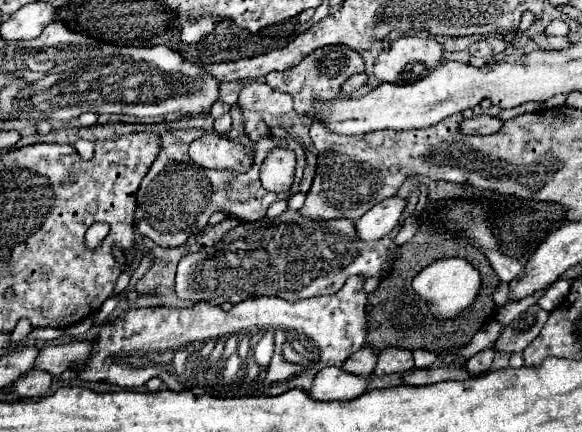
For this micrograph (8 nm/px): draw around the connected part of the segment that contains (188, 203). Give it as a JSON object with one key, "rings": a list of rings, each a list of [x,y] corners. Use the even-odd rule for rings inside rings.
{"rings":[[[289,138],[291,148],[297,154],[297,172],[295,172],[295,182],[289,192],[267,192],[261,182],[259,182],[259,166],[255,164],[249,172],[245,174],[235,174],[231,170],[203,170],[195,168],[191,174],[187,172],[177,172],[171,174],[169,178],[163,178],[161,174],[153,180],[145,176],[139,192],[137,192],[137,210],[135,210],[135,226],[137,232],[151,238],[159,246],[181,246],[191,238],[197,238],[197,234],[207,226],[207,220],[213,212],[225,212],[241,222],[251,222],[251,220],[261,220],[269,208],[271,202],[283,200],[295,194],[299,190],[299,182],[303,176],[305,168],[305,152],[301,144],[293,138]]]}

